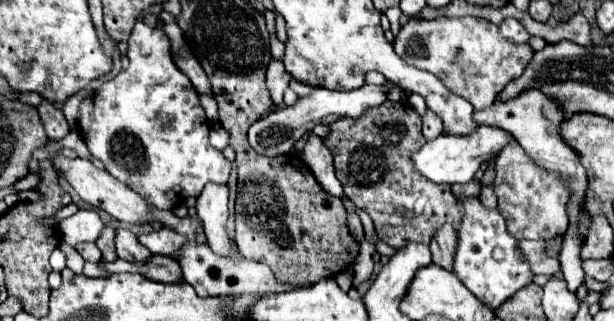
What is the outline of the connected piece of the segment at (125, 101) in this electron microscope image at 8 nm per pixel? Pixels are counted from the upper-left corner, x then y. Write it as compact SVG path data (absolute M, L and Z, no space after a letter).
M139 18L133 26L133 32L129 36L129 68L119 72L113 80L107 80L103 82L95 92L91 92L83 102L81 102L81 120L79 120L79 132L81 132L81 138L85 140L89 152L101 160L105 164L105 170L115 176L119 182L127 184L131 190L135 190L137 194L141 194L151 206L159 208L159 210L171 210L175 204L179 204L181 200L189 198L189 196L199 196L201 190L205 188L205 184L213 182L213 184L227 184L227 178L229 178L229 172L231 172L231 162L223 156L221 150L213 148L209 144L209 124L207 124L207 116L205 116L205 110L201 108L199 104L199 94L193 90L193 84L189 82L189 78L185 78L185 74L181 74L181 70L177 70L177 64L173 62L173 56L171 56L171 46L169 46L169 38L167 34L163 32L161 26L149 26L145 24L143 18Z

